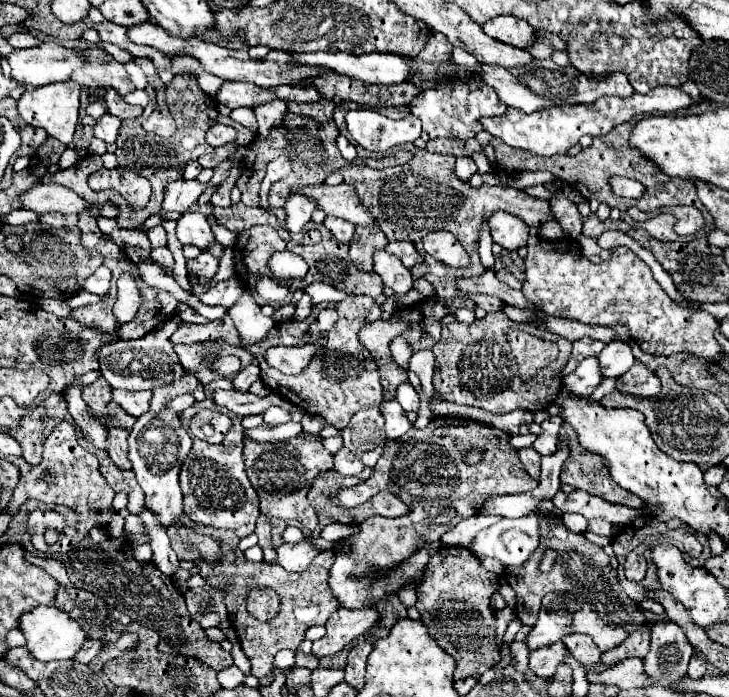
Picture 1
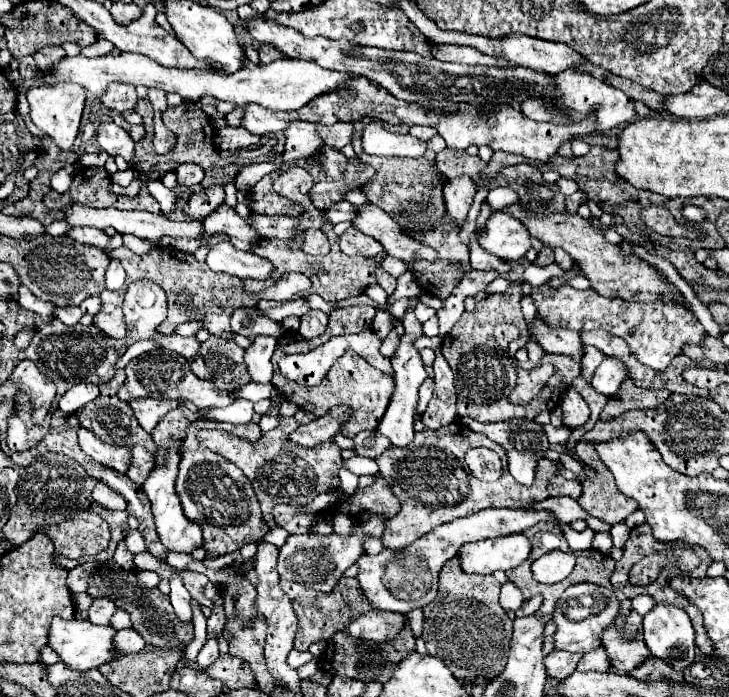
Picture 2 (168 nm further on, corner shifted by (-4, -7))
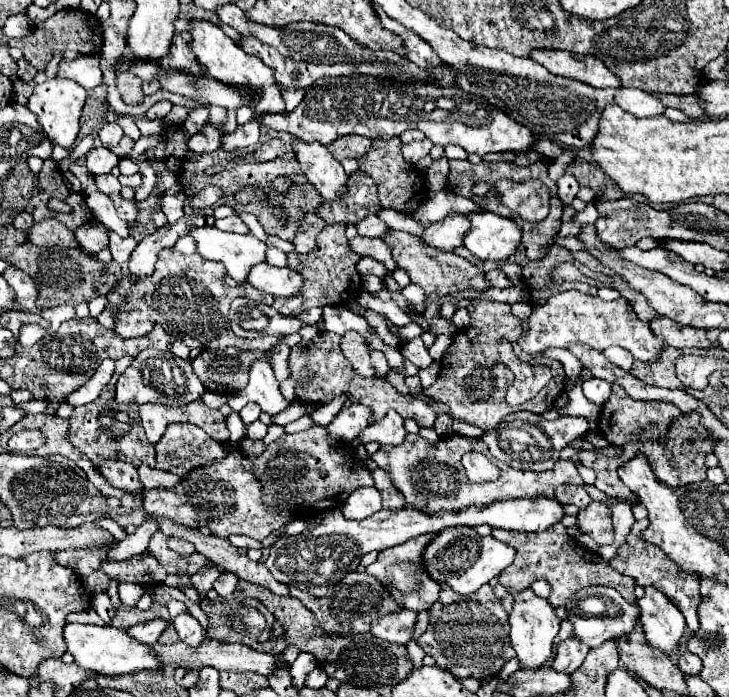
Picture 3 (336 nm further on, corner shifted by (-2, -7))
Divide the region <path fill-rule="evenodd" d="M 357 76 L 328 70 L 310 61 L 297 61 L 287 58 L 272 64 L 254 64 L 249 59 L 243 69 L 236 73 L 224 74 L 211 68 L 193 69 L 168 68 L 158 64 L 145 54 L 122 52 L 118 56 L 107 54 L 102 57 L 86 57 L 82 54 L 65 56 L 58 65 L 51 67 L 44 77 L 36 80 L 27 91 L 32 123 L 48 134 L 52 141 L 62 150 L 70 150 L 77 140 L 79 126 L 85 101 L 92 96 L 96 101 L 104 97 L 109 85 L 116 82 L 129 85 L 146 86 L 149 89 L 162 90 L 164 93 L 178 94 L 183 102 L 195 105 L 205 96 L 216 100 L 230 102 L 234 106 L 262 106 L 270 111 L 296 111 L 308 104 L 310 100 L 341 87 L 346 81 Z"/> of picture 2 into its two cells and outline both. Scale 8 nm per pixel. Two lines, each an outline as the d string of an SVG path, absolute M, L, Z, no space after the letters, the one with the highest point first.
M122 52L118 56L107 54L102 57L86 57L82 54L65 56L58 65L51 67L44 77L36 80L33 86L51 86L51 84L74 83L88 91L88 94L100 101L109 85L116 82L129 85L146 86L149 89L162 90L164 93L178 94L183 102L195 105L205 96L213 96L216 100L230 102L234 106L262 106L270 111L296 111L308 104L310 100L341 87L346 81L357 76L328 70L310 61L297 61L287 58L272 64L254 64L249 59L243 69L236 73L224 74L211 68L197 67L193 69L168 68L158 64L145 54Z
M51 84L51 86L33 86L27 91L32 123L48 134L52 141L62 150L70 150L77 140L79 126L88 91L79 84Z

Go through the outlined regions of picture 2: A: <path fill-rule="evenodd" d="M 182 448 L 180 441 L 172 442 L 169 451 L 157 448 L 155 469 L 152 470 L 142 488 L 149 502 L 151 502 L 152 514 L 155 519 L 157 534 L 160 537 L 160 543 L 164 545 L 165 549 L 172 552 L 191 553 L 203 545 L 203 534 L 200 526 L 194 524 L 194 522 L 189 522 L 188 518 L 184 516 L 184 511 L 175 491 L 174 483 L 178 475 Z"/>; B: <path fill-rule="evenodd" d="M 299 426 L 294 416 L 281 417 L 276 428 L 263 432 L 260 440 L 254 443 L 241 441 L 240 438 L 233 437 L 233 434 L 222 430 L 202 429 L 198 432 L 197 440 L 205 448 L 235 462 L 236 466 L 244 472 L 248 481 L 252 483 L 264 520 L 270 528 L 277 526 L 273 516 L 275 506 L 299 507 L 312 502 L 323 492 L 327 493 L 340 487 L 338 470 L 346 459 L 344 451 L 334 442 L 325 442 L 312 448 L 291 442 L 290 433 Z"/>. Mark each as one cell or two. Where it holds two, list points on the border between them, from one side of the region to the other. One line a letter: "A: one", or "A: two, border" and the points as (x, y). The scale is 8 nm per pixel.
A: one
B: one

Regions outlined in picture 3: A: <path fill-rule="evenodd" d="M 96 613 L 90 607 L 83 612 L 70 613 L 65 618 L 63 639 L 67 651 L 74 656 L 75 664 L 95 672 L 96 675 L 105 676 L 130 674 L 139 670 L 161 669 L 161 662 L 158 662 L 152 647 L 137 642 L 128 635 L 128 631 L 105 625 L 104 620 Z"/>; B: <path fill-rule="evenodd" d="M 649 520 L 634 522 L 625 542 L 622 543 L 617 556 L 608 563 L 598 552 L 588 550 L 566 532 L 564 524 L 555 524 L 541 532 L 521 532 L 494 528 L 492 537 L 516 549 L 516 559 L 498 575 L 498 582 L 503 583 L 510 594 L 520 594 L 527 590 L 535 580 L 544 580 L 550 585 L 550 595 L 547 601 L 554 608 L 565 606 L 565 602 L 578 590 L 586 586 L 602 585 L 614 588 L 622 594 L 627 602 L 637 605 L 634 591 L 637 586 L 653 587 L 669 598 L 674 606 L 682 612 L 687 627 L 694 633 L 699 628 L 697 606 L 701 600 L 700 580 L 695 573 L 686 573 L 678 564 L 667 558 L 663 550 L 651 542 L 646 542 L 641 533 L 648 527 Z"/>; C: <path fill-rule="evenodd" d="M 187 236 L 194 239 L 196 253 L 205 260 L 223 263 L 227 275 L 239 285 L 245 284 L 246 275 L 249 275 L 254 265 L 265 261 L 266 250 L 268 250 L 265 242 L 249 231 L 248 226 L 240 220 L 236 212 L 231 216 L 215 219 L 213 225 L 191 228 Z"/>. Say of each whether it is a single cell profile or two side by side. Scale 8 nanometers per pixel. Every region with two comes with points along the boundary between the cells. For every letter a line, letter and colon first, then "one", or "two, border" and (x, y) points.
A: two, border (65, 623), (78, 622), (104, 625)
B: two, border (609, 562), (619, 573), (632, 577), (639, 584)
C: two, border (214, 224), (216, 228), (229, 232), (245, 233), (249, 231)

